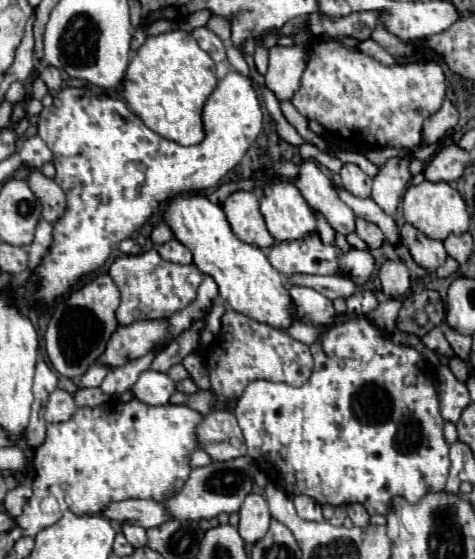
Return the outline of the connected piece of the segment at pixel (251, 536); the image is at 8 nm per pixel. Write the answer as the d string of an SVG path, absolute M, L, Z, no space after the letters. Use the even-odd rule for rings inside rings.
M259 493L247 495L239 515L241 515L239 535L243 537L245 543L255 543L267 533L271 515L269 515L267 501L265 501L263 495L259 495Z

